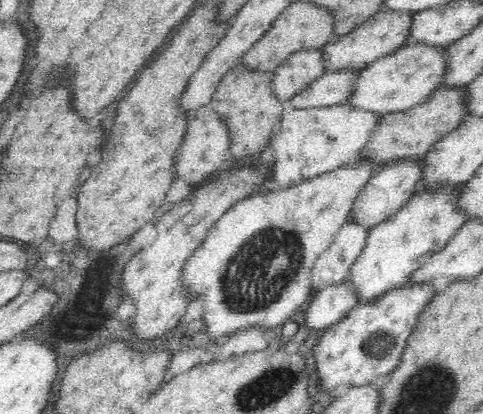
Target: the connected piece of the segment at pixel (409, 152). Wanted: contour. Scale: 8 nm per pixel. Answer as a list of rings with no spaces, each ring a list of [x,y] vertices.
[[[436,88],[424,102],[380,118],[368,142],[361,148],[357,160],[383,167],[391,163],[422,158],[431,149],[432,144],[459,127],[466,116],[464,103],[465,88]]]

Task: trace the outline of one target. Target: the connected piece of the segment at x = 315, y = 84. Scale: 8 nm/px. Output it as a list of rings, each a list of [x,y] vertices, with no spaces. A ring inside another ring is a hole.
[[[340,70],[324,72],[308,86],[285,102],[286,108],[306,110],[308,108],[328,107],[344,103],[351,93],[353,80],[358,71]]]

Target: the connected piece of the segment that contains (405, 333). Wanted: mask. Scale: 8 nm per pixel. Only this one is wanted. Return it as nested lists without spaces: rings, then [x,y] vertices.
[[[405,283],[374,302],[352,307],[340,322],[331,325],[319,337],[313,347],[318,388],[322,392],[338,390],[340,393],[351,387],[377,383],[384,374],[391,372],[417,323],[419,312],[432,300],[438,288],[430,283]]]

